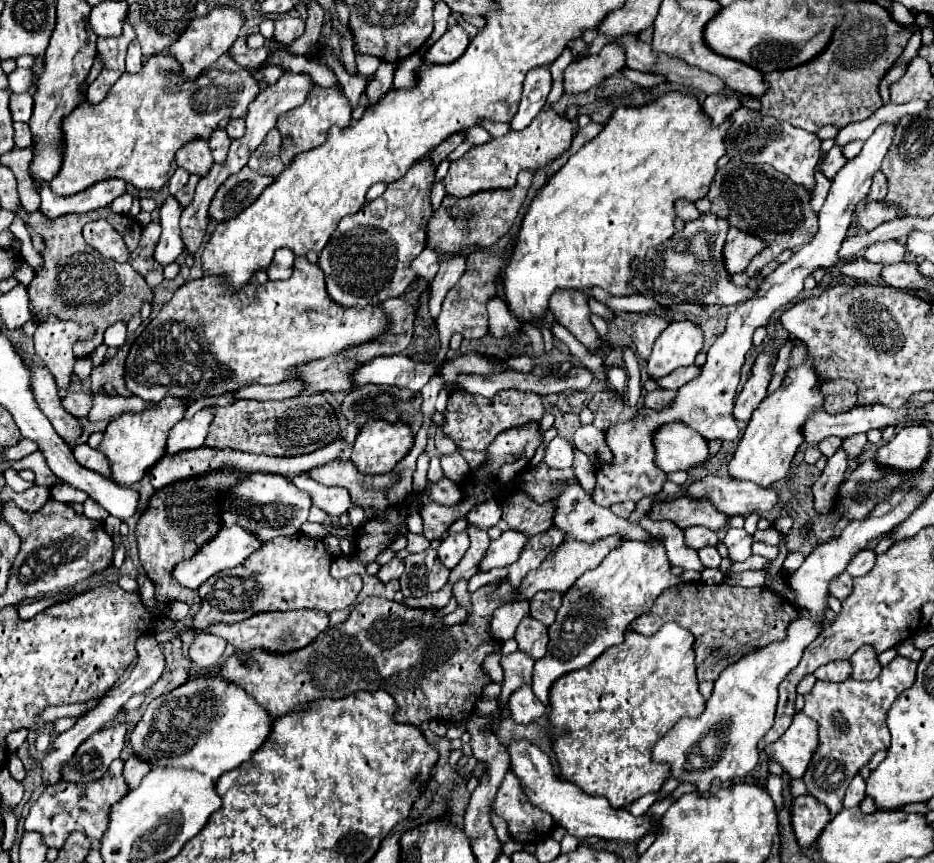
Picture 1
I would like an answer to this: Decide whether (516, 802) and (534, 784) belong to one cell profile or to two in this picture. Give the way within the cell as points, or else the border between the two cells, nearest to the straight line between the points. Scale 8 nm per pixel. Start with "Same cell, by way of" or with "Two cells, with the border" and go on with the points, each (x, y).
Two cells, with the border (510, 771), (521, 782), (525, 796), (528, 797), (531, 804), (537, 805), (537, 808), (548, 812), (557, 825)

